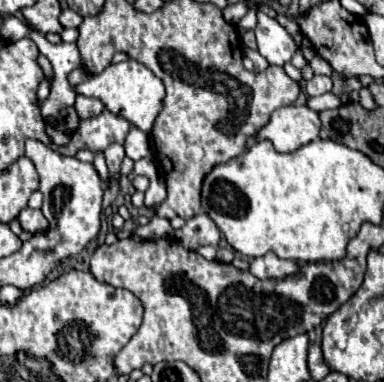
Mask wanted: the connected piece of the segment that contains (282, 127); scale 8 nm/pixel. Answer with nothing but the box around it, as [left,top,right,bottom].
[254,106,320,152]

